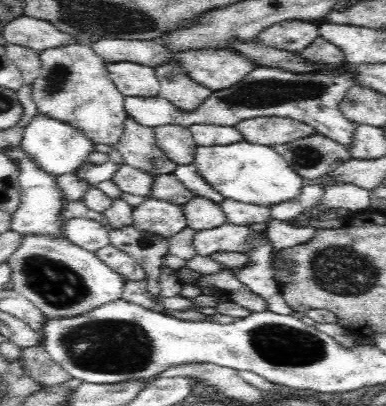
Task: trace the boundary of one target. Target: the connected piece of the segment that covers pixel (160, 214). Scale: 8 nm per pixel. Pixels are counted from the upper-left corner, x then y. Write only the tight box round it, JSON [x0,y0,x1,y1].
[133,196,187,238]

